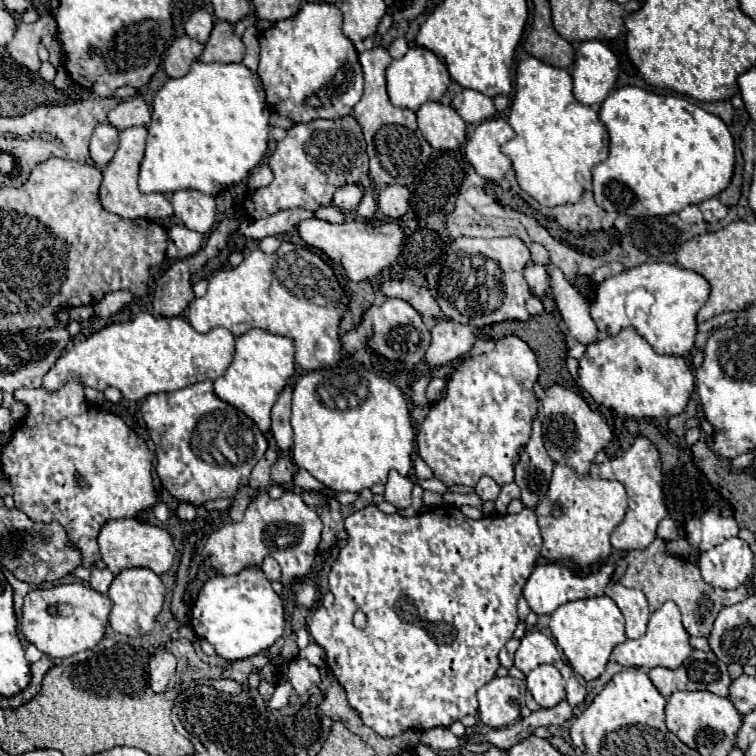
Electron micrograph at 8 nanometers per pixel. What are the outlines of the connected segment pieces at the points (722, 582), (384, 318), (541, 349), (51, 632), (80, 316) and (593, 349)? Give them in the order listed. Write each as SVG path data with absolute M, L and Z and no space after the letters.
M734 537L704 551L698 559L702 579L712 587L736 589L754 569L754 555L746 541Z
M388 299L380 307L372 305L364 313L362 323L354 331L342 335L342 345L346 351L356 351L356 349L368 345L372 351L376 351L378 355L384 355L386 359L396 359L396 361L404 361L404 363L418 363L418 361L422 361L422 357L430 345L430 331L422 323L420 313L408 301Z
M542 313L542 315L536 315L536 319L532 317L530 321L504 321L504 323L494 323L494 325L488 325L488 327L482 327L482 329L476 329L476 337L478 339L500 339L500 337L506 337L506 335L516 335L520 339L524 339L538 355L538 365L540 365L540 377L538 377L538 383L542 387L550 387L554 383L562 383L564 387L568 389L574 389L576 383L572 379L572 375L568 373L566 369L566 353L568 353L568 347L566 347L566 341L564 341L564 333L562 329L558 327L554 315L550 313Z
M70 583L50 589L34 589L24 597L22 633L50 659L66 659L80 651L94 649L106 633L112 601L90 585Z
M90 305L88 307L74 307L72 311L68 311L68 321L82 323L82 321L86 321L90 317L92 317L92 307Z
M630 327L618 335L590 343L578 369L578 385L586 389L596 403L632 419L658 419L682 413L694 393L694 383L696 377L682 357L658 355Z

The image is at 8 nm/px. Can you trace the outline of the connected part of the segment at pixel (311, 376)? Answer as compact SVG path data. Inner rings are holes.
M338 365L332 369L302 373L296 379L292 393L292 429L294 429L292 445L294 463L306 469L320 483L336 491L360 493L362 489L368 489L376 483L384 485L392 469L396 469L400 475L412 473L416 433L410 419L408 403L394 383L366 369Z

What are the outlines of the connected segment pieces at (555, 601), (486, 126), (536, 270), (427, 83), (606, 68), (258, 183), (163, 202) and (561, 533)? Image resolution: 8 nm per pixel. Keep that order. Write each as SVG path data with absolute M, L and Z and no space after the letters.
M542 563L528 577L526 587L524 587L524 599L536 615L546 615L568 601L602 595L606 585L610 583L612 573L614 573L614 565L608 565L608 563L604 563L600 567L592 567L588 573L576 571L576 569L572 569L568 565L560 565L560 563Z
M504 117L482 121L466 143L466 159L484 179L496 181L512 167L508 155L500 151L504 143L514 137L514 129Z
M532 263L532 265L528 265L528 271L524 273L524 277L528 279L528 285L536 297L542 297L550 291L550 277L548 277L546 267Z
M412 47L402 59L390 63L386 71L386 81L388 81L388 97L392 99L394 107L418 111L428 101L440 101L452 79L446 69L446 63L438 55L434 55L424 47Z
M584 41L574 61L574 97L590 107L598 107L618 79L618 57L600 41Z
M262 163L262 165L258 165L258 167L250 173L248 189L250 189L250 191L256 191L256 189L266 187L266 185L270 185L270 183L272 183L272 171L270 171L270 167L268 167L266 163Z
M130 127L120 133L120 145L112 161L104 167L104 181L100 187L100 201L102 207L110 213L116 213L124 219L166 219L172 215L172 203L160 193L140 193L138 191L138 169L144 159L144 145L146 145L146 127Z
M556 463L550 489L536 507L538 525L544 539L542 557L548 561L572 561L578 567L598 565L610 557L610 533L622 523L626 511L628 497L622 483L594 477L578 479L570 467Z

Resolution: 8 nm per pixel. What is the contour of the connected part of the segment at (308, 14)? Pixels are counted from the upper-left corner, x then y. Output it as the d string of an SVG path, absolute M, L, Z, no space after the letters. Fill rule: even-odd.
M304 3L292 19L274 23L260 37L260 67L268 105L294 123L350 115L362 97L362 67L352 41L342 33L342 13L330 3Z

